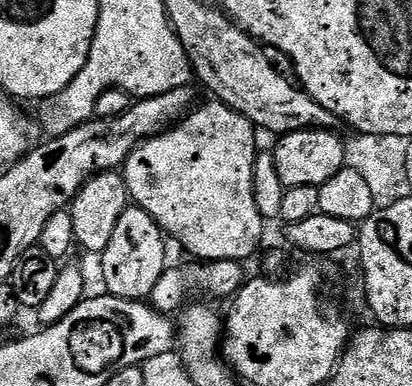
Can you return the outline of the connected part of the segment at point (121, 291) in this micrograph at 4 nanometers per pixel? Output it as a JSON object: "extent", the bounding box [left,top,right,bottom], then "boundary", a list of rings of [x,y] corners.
{"extent":[98,205,168,301],"boundary":[[[129,205],[118,217],[118,225],[110,236],[110,245],[99,256],[98,266],[104,275],[104,291],[109,295],[117,295],[119,299],[135,299],[144,301],[149,298],[158,285],[158,277],[162,277],[168,251],[164,248],[166,236],[164,230],[146,213],[146,209]]]}

